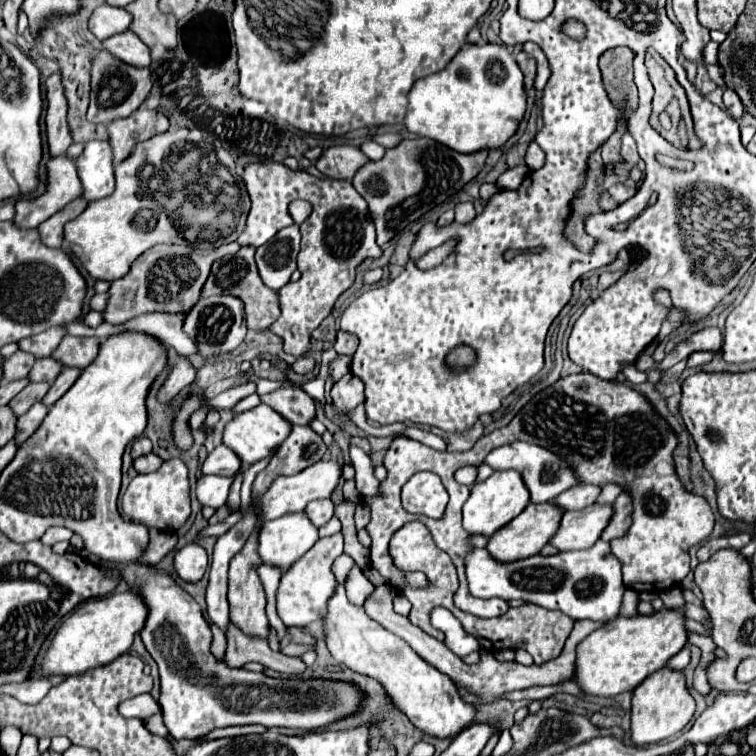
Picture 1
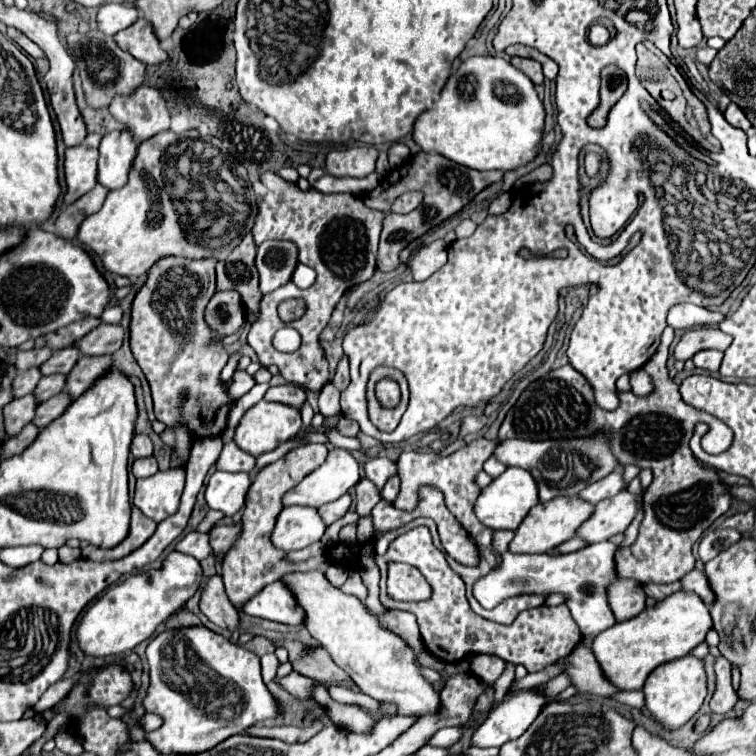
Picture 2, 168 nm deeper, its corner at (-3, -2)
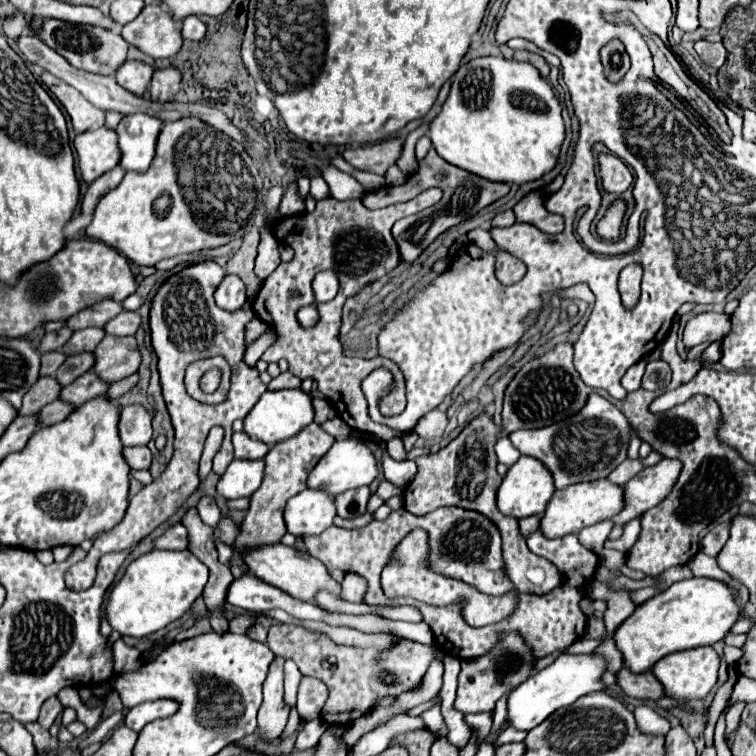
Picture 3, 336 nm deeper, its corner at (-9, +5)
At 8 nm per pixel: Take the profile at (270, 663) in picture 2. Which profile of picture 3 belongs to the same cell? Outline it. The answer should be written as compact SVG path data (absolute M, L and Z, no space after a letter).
M278 657L272 661L268 679L264 683L264 703L258 713L258 731L262 741L276 739L288 721L290 709L284 707L284 687L282 687L282 665Z

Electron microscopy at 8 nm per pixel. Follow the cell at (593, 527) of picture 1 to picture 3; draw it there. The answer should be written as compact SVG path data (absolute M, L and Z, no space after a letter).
M662 459L652 467L642 469L636 477L632 477L626 485L626 507L612 521L616 525L624 525L626 521L644 515L656 503L666 499L678 481L682 463L678 459Z

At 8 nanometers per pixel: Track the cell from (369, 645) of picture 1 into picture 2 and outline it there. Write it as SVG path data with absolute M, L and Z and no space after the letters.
M320 570L286 574L282 580L290 586L298 604L306 610L306 628L312 638L328 650L332 660L360 686L364 694L382 702L392 702L398 716L420 718L440 710L440 692L436 692L422 676L414 650L398 634L382 628L378 618L362 600L334 588Z

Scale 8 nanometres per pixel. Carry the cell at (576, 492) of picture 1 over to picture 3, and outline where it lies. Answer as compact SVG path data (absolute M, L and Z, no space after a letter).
M626 459L624 463L620 463L610 475L608 475L608 479L612 481L612 483L616 483L616 485L624 485L626 481L630 481L636 473L640 473L644 469L644 465L642 465L642 459Z

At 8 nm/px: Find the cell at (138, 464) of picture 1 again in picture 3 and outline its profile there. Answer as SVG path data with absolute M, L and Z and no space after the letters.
M146 445L124 447L124 459L132 469L148 469L152 463L152 453Z

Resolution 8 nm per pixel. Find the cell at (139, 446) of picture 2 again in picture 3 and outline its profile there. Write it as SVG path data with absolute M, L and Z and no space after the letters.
M126 405L120 409L118 433L122 445L148 445L152 439L152 417L142 405Z

